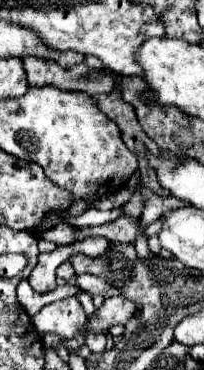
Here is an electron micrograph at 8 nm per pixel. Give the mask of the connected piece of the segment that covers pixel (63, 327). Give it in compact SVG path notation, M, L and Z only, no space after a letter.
M75 296L47 304L41 308L39 314L33 316L37 332L57 334L61 338L73 338L75 332L83 328L85 320L87 314Z

